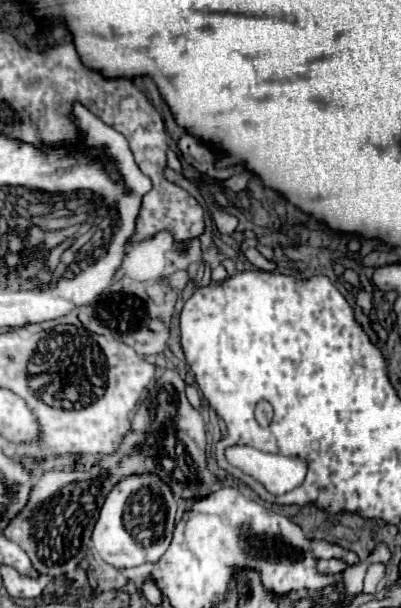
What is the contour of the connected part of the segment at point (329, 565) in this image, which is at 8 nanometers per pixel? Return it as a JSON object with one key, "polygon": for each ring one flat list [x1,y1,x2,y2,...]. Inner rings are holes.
{"polygon":[[330,559,330,561,318,561,318,569,320,571,330,571,330,573,338,573,344,571,348,565,340,559]]}

